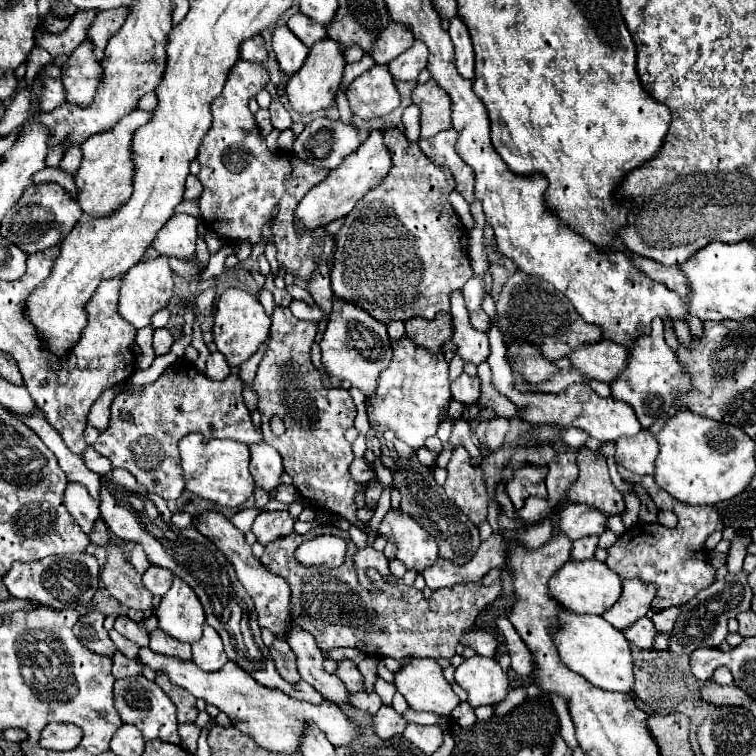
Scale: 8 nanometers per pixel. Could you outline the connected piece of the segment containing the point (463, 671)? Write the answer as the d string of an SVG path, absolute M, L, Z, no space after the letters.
M491 657L465 659L455 671L455 681L467 691L471 707L501 703L509 693L509 677Z

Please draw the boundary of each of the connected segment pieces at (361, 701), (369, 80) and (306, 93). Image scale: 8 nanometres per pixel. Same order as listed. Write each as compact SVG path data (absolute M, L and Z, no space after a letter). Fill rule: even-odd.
M375 691L373 693L353 693L349 696L349 702L353 703L355 707L371 713L371 715L375 715L379 711L379 707L383 705L381 697Z
M375 65L359 75L347 89L351 111L369 121L399 107L399 91L385 65Z
M327 37L327 39L321 39L319 43L315 43L309 51L305 65L297 71L297 75L289 77L287 97L289 97L289 103L293 105L293 109L307 115L307 113L315 113L323 107L329 107L335 101L335 93L341 85L345 65L347 65L347 61L345 61L345 55L341 53L339 41Z

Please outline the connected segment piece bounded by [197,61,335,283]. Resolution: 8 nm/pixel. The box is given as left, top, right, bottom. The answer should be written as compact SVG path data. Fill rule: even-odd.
M239 61L225 83L223 93L215 99L213 125L207 131L199 147L199 181L203 185L203 195L199 197L201 219L207 227L225 239L229 245L249 241L257 245L259 241L273 243L277 249L279 267L297 279L311 281L319 263L333 267L335 237L327 233L325 227L315 231L303 231L295 227L295 207L303 195L317 183L321 183L331 171L325 167L315 167L303 163L297 155L275 151L271 153L265 145L253 113L247 103L251 95L255 97L269 81L269 73L263 65L251 61Z

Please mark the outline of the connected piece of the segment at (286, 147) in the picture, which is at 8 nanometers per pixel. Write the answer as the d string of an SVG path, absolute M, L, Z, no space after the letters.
M288 128L280 133L277 140L278 147L282 151L291 151L295 140L296 137L294 136L293 131Z

